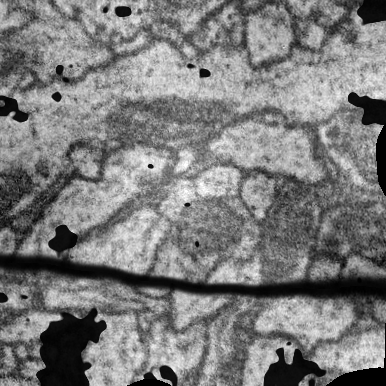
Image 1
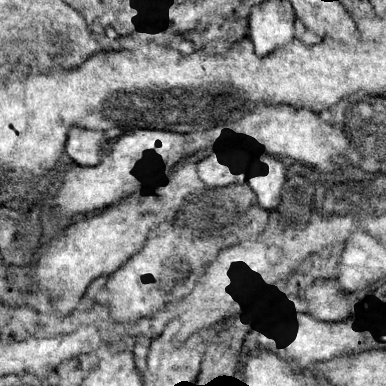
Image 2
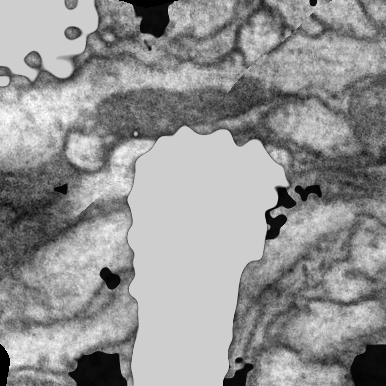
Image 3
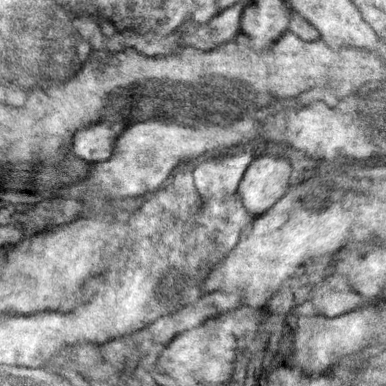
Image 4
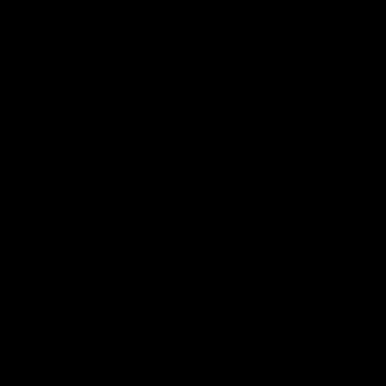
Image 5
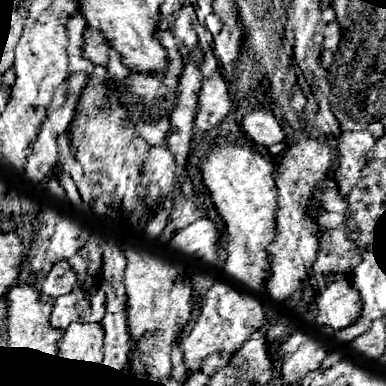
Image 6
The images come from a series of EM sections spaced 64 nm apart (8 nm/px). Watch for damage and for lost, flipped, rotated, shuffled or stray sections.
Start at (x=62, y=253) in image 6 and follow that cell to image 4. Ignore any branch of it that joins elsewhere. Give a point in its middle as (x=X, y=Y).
(x=212, y=356)

